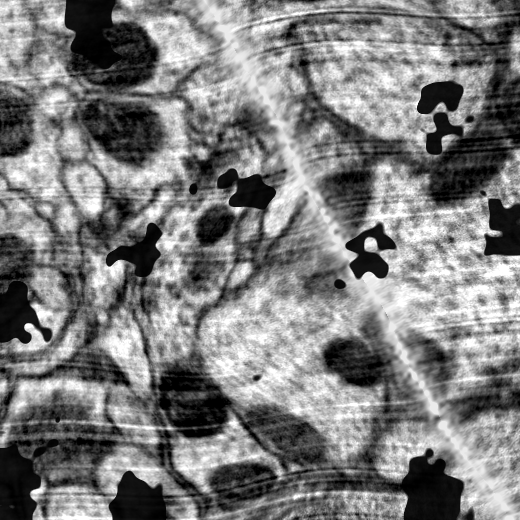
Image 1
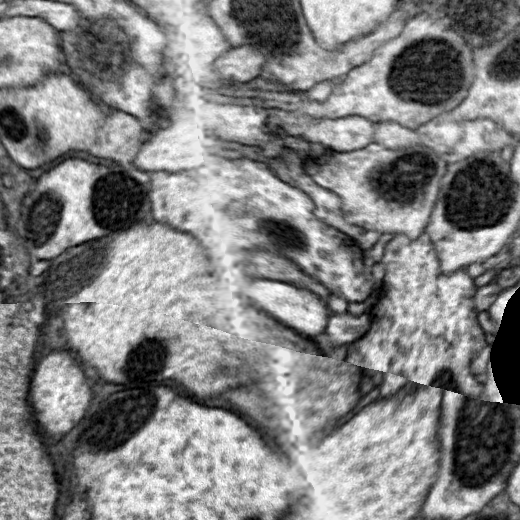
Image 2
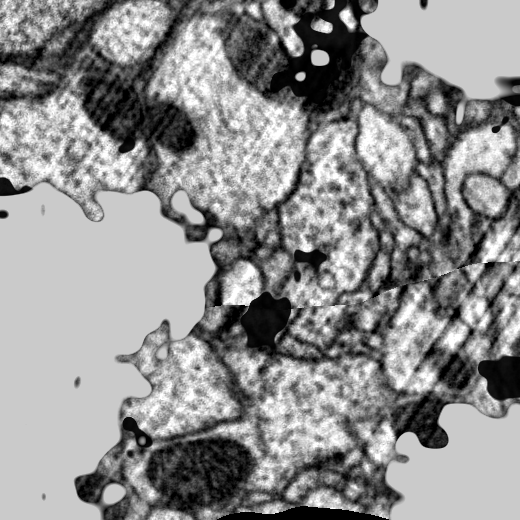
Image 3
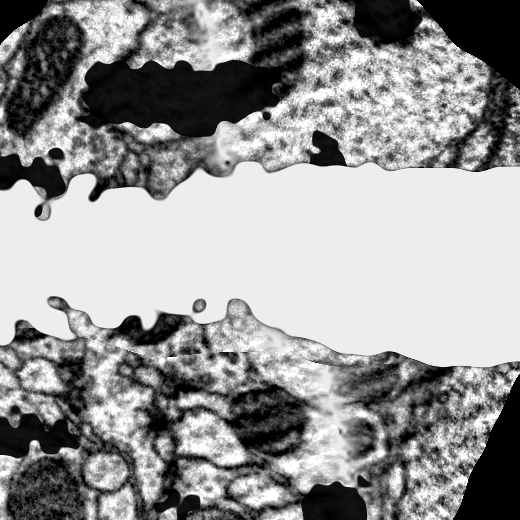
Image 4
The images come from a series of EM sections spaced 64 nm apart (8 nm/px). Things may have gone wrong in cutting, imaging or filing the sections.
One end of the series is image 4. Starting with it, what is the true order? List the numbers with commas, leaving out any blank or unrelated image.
4, 1, 2, 3

